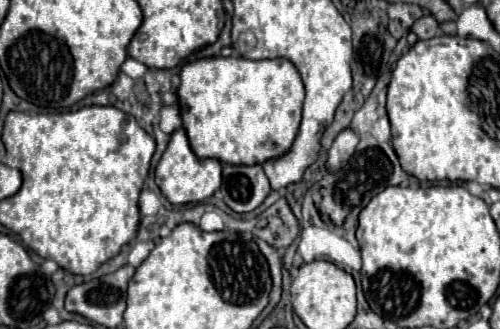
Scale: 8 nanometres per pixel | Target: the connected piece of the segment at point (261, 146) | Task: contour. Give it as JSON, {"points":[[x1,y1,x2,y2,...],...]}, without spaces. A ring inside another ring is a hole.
{"points":[[202,58,186,64,180,70,180,86,176,92,182,106,182,124,192,152,198,158,216,158,226,164,264,164,270,158,282,156,292,146,304,102,304,84,290,60,246,60,246,58]]}

